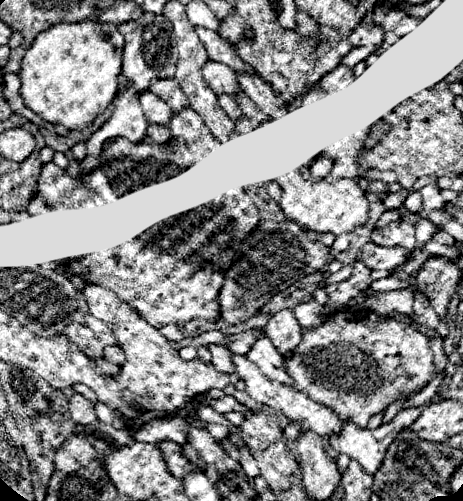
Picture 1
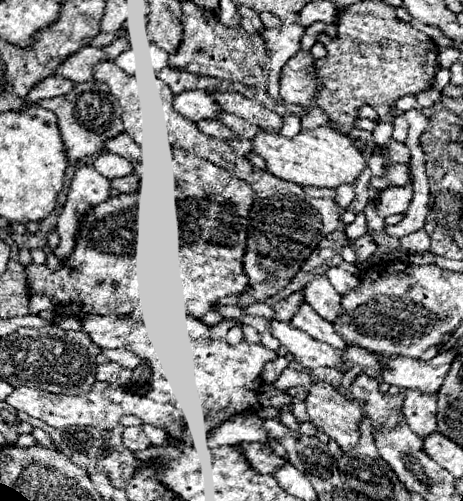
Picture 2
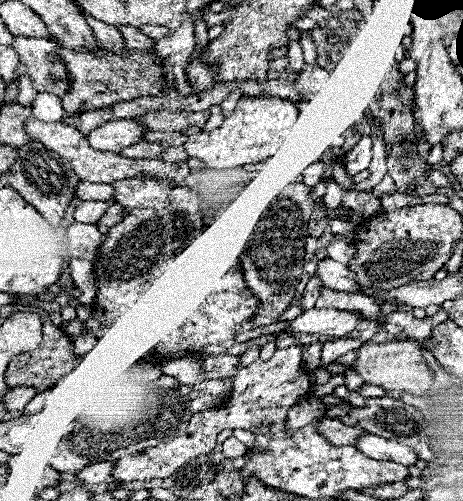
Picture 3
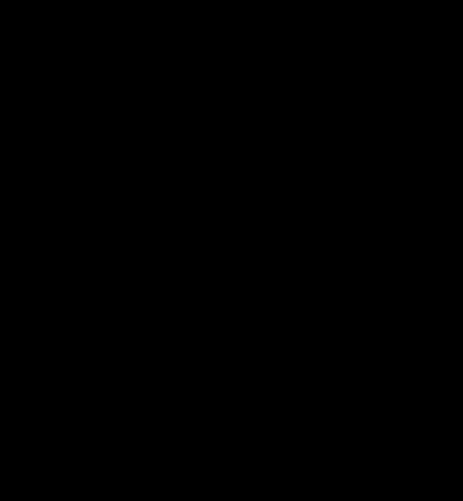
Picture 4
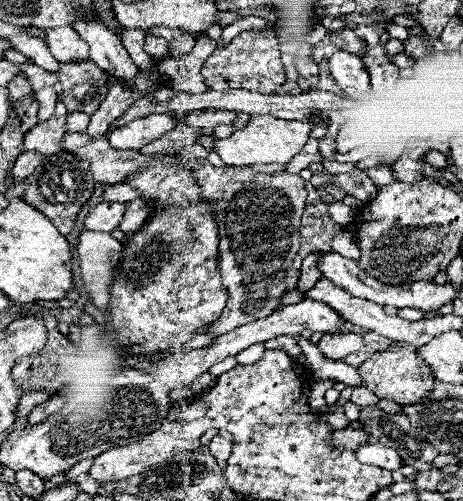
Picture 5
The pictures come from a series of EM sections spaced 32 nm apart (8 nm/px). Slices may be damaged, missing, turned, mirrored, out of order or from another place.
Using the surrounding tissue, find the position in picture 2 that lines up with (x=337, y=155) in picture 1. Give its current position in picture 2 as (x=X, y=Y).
(x=301, y=104)

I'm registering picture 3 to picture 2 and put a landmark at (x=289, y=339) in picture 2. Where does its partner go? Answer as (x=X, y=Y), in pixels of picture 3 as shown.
(x=317, y=323)

